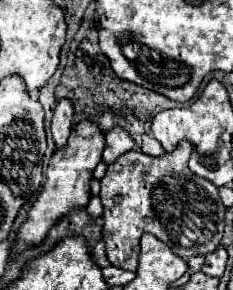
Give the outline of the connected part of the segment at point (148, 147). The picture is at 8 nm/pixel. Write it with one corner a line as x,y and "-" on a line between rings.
145,133
143,135
143,143
141,143
141,151
145,153
145,155
151,155
151,157
161,157
165,151
163,151
163,147
155,141
155,137
153,135
149,135
149,133

